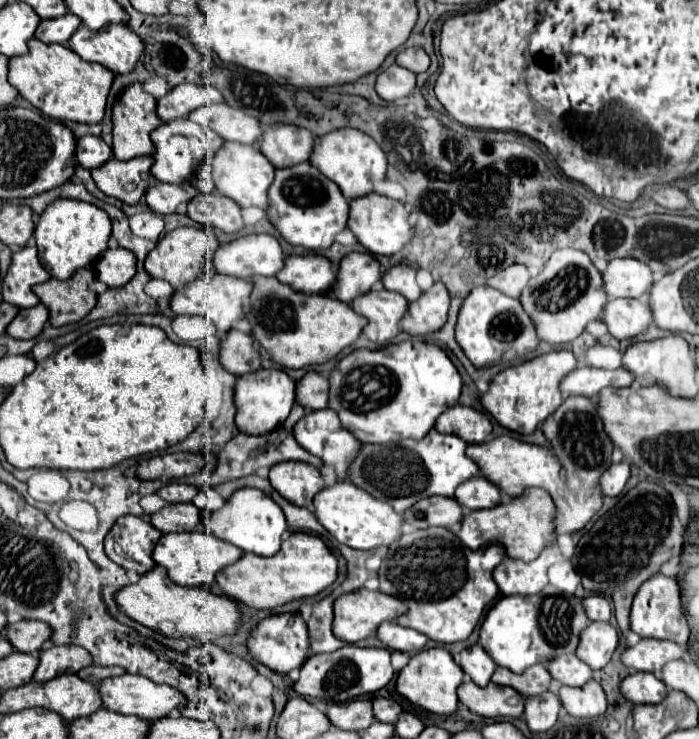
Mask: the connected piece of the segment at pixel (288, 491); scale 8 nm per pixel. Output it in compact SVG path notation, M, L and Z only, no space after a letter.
M282 461L270 467L268 479L284 499L300 507L308 507L312 497L324 487L318 469L302 461Z

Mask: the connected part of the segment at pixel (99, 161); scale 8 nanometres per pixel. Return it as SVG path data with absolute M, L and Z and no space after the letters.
M84 135L76 141L76 159L86 169L96 169L112 157L112 149L94 135Z

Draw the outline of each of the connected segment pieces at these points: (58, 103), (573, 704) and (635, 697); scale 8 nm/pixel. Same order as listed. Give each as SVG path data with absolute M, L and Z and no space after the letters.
M30 39L28 53L16 55L8 61L8 81L24 99L52 119L98 123L104 117L114 73L100 63L88 63L80 59L64 45L48 45L40 39Z
M588 681L582 687L562 687L560 701L574 717L598 717L606 711L606 697L598 681Z
M632 673L620 683L620 693L630 703L660 703L666 697L666 685L650 673Z

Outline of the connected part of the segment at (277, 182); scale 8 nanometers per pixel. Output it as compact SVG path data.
M298 163L294 167L276 169L276 177L268 189L268 221L280 231L286 243L304 247L310 251L328 249L334 237L346 229L348 221L348 199L338 191L336 183L330 183L310 163Z

